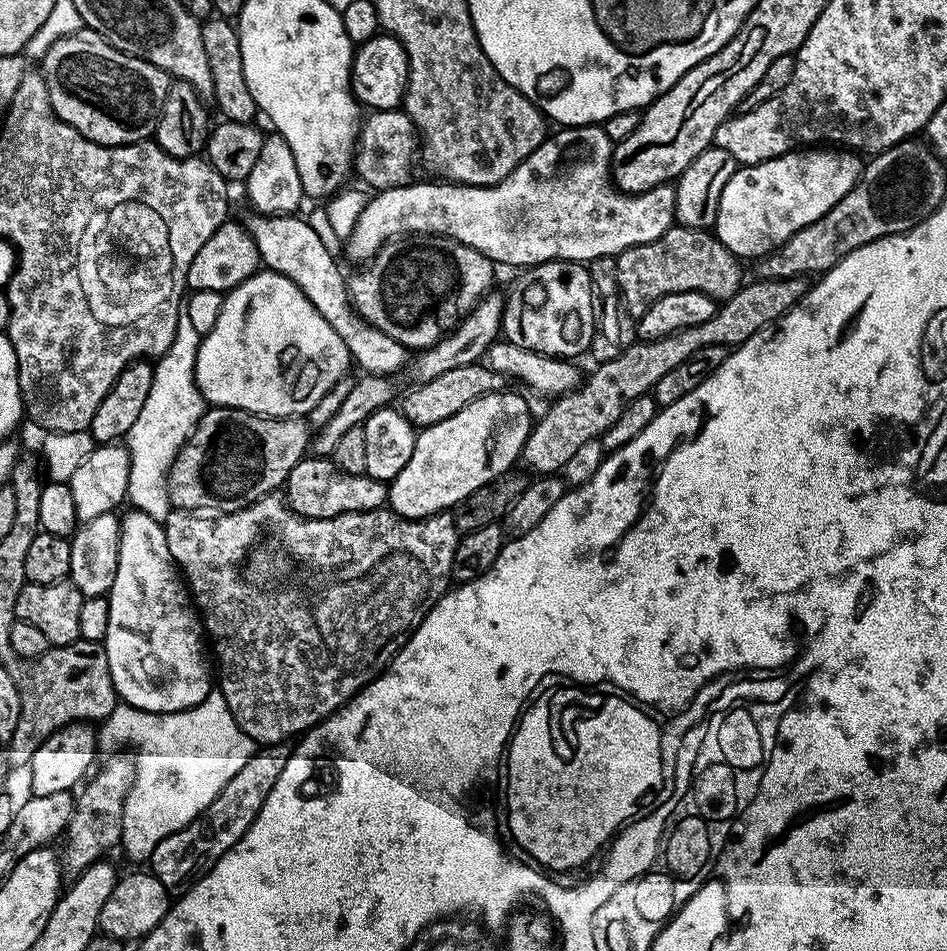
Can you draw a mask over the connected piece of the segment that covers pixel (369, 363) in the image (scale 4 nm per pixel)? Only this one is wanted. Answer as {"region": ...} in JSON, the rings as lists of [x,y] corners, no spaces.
{"region":[[[252,214],[246,220],[246,227],[258,246],[258,254],[263,267],[270,272],[280,272],[294,282],[310,298],[314,310],[334,326],[338,338],[346,342],[349,357],[361,369],[361,373],[369,376],[388,376],[395,368],[400,368],[410,360],[409,349],[402,347],[390,334],[382,334],[364,321],[352,306],[352,299],[348,297],[346,276],[340,273],[328,244],[307,224],[299,220],[299,215],[291,216],[262,216]]]}

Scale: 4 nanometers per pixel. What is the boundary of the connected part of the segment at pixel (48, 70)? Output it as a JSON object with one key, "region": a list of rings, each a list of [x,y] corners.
{"region":[[[86,27],[50,45],[43,56],[42,65],[42,75],[54,114],[58,114],[62,122],[74,126],[74,130],[78,130],[78,134],[82,134],[86,139],[95,144],[116,148],[120,144],[139,144],[147,141],[155,133],[170,83],[168,73],[158,66],[110,46],[108,40],[103,40],[97,32]]]}

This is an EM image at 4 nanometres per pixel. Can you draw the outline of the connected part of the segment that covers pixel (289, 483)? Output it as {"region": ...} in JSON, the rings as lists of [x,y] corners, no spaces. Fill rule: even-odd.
{"region":[[[309,455],[290,470],[286,481],[286,503],[305,520],[325,520],[338,514],[369,512],[385,507],[388,502],[388,484],[366,474],[346,474],[330,458]]]}

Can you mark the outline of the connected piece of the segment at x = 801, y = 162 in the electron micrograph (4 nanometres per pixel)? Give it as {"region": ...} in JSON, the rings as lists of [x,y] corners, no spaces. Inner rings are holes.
{"region":[[[812,146],[807,150],[793,150],[785,156],[761,164],[737,167],[730,182],[726,182],[726,190],[722,190],[722,202],[718,202],[714,235],[738,257],[766,256],[775,248],[782,247],[795,232],[810,226],[818,218],[822,218],[822,214],[829,212],[856,185],[861,171],[862,160],[855,151],[837,150],[832,146]]]}

